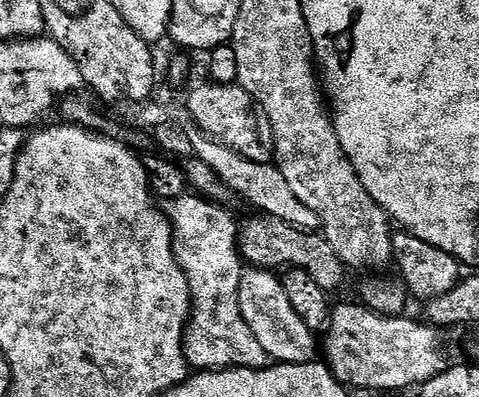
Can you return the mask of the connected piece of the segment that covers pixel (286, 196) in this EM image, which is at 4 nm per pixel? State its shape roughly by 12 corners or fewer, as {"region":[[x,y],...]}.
{"region":[[188,128],[206,162],[257,213],[312,230],[316,216],[294,198],[275,163],[250,158]]}

